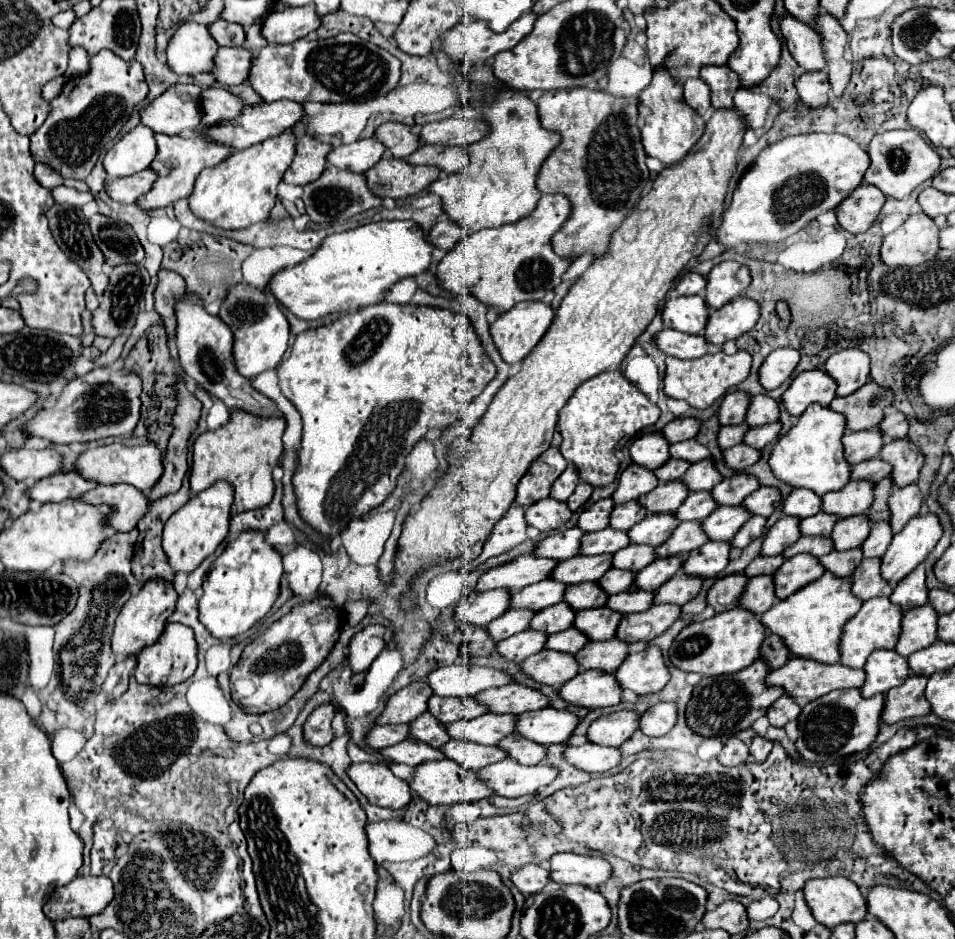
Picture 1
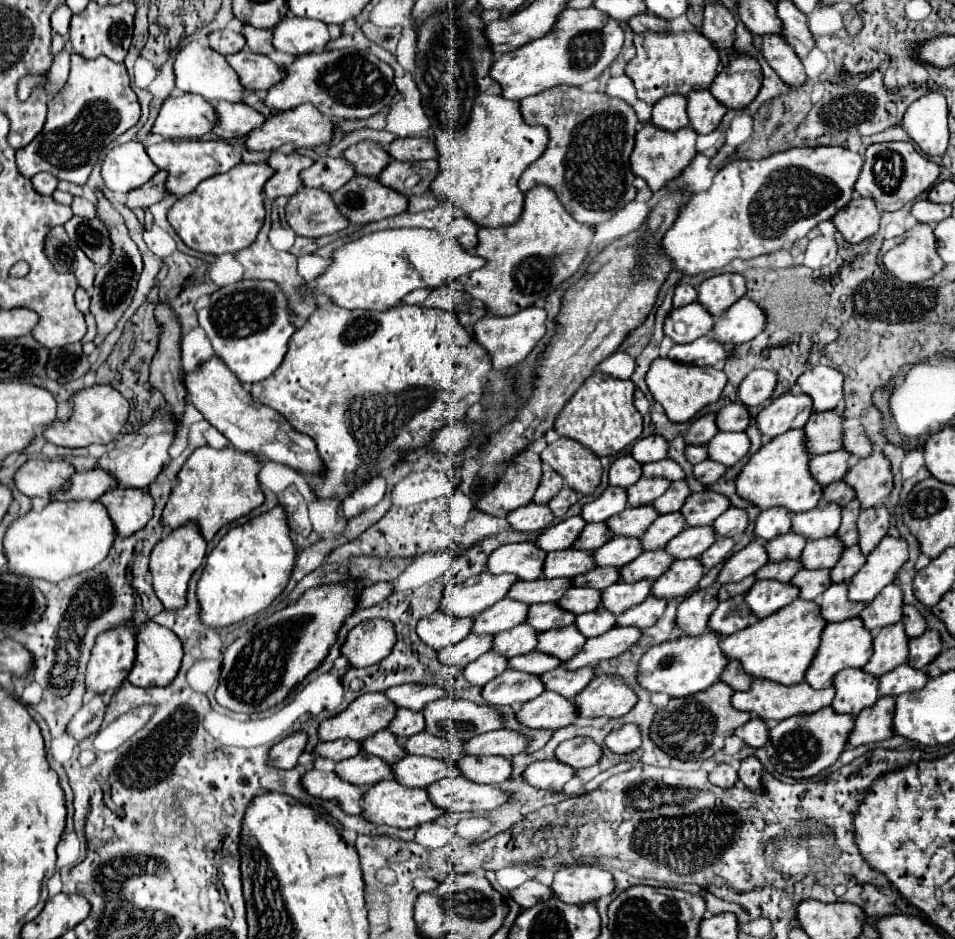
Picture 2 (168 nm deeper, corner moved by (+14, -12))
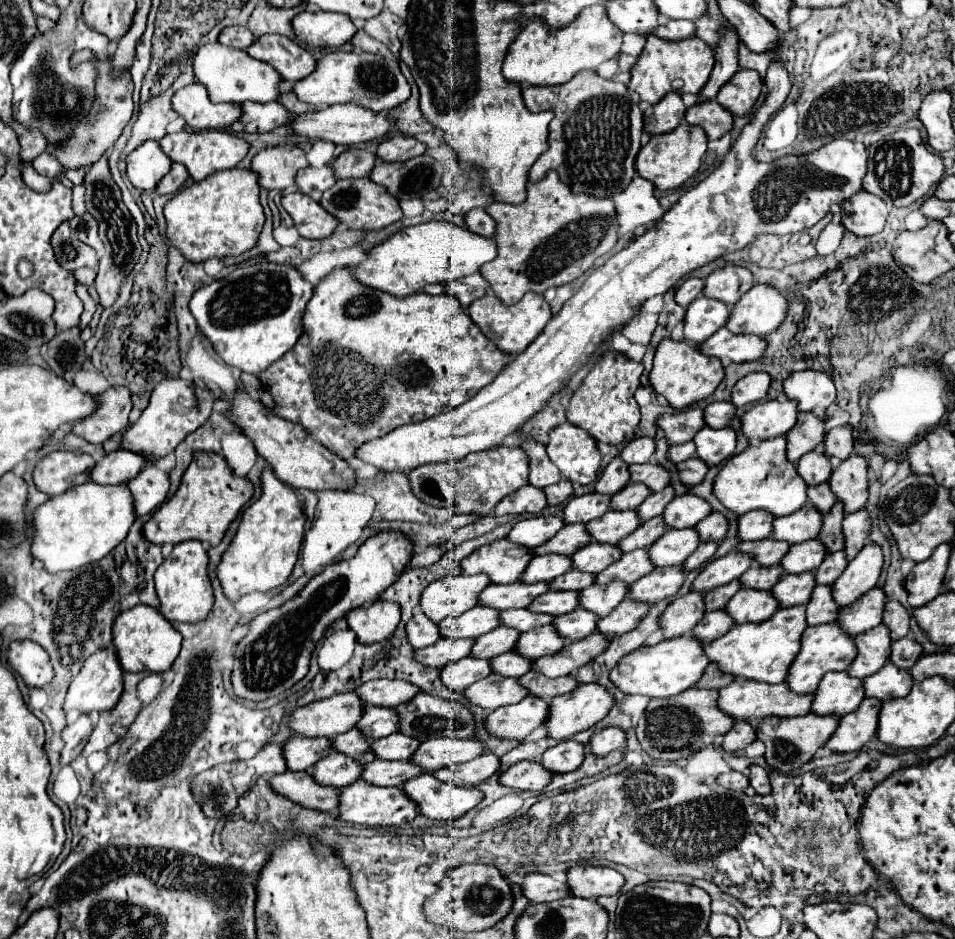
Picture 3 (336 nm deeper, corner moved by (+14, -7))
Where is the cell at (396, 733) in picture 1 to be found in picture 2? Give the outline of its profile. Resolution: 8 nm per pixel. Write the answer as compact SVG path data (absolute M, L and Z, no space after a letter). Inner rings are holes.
M334 740L334 742L320 742L314 752L318 756L340 762L340 760L348 760L350 756L358 756L362 752L362 746L356 740Z

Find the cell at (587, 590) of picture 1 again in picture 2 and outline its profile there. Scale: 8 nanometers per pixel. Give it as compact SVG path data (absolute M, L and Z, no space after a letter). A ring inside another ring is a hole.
M532 604L528 622L538 630L546 632L558 626L570 626L574 624L576 616L574 612L566 612L564 608L558 608L558 604Z

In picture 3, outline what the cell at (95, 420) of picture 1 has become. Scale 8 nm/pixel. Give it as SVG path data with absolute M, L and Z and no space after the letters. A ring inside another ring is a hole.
M112 387L98 395L98 411L74 425L74 433L90 443L104 443L112 435L128 427L128 413L132 409L130 391L126 387Z

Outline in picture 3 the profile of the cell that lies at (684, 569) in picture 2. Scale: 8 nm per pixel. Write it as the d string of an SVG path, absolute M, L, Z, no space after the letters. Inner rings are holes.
M662 567L654 569L650 575L628 587L628 599L640 603L658 603L666 597L674 597L684 581L682 567Z

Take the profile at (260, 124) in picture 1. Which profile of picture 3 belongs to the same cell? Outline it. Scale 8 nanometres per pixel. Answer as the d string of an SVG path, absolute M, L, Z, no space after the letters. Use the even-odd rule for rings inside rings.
M330 105L322 111L298 115L290 123L290 129L294 133L310 137L310 139L326 139L326 141L332 141L332 143L356 145L356 143L364 143L364 141L384 137L386 133L392 131L392 125L394 125L394 121L384 113L374 113L374 111L358 107L358 105Z

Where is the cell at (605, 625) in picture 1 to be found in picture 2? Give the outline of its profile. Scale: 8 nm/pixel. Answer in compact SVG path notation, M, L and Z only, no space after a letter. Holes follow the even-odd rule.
M570 624L564 628L554 628L554 630L542 632L538 636L536 650L556 656L558 660L566 662L582 650L582 644L586 644L586 636L582 636L582 632L578 632L578 628L574 628L574 624Z

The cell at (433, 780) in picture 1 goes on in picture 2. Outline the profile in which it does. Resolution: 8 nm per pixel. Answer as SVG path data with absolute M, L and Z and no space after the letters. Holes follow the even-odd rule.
M394 778L374 784L366 792L362 806L364 806L362 816L366 820L376 824L396 826L396 828L414 828L424 822L432 822L444 814L442 808L434 808L434 804L430 804L430 798L426 796L426 788L402 788L402 784L394 784Z

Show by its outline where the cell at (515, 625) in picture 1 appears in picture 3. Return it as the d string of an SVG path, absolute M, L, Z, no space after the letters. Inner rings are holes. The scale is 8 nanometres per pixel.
M438 639L438 643L414 651L414 661L430 669L442 669L452 661L468 657L472 645L474 639Z

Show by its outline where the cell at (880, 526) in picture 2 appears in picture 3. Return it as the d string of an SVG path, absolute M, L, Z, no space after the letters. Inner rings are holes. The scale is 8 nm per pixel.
M860 509L858 513L850 513L844 517L842 521L842 533L844 533L844 553L846 559L854 559L856 553L860 551L862 545L866 545L868 533L870 533L870 519L868 513L864 509Z

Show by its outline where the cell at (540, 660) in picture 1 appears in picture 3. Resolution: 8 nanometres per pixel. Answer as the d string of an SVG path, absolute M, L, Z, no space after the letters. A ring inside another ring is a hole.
M490 673L486 679L466 687L466 691L464 691L464 697L472 705L490 709L490 711L504 707L504 705L518 703L526 695L528 695L528 691L518 685L518 679L510 679L510 677L502 677L502 675L494 675L494 673Z

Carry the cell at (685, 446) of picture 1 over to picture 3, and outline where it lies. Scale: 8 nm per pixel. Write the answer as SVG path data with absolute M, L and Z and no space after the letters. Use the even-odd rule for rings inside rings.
M656 463L630 465L628 471L630 471L630 481L632 483L644 483L652 493L662 491L670 483L670 473Z

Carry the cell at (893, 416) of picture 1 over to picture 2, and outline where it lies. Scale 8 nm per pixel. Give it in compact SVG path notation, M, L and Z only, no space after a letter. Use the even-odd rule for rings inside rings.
M862 426L858 428L852 428L852 430L846 430L844 434L844 448L850 452L850 454L856 454L860 458L866 458L870 456L872 452L872 444L864 432Z

